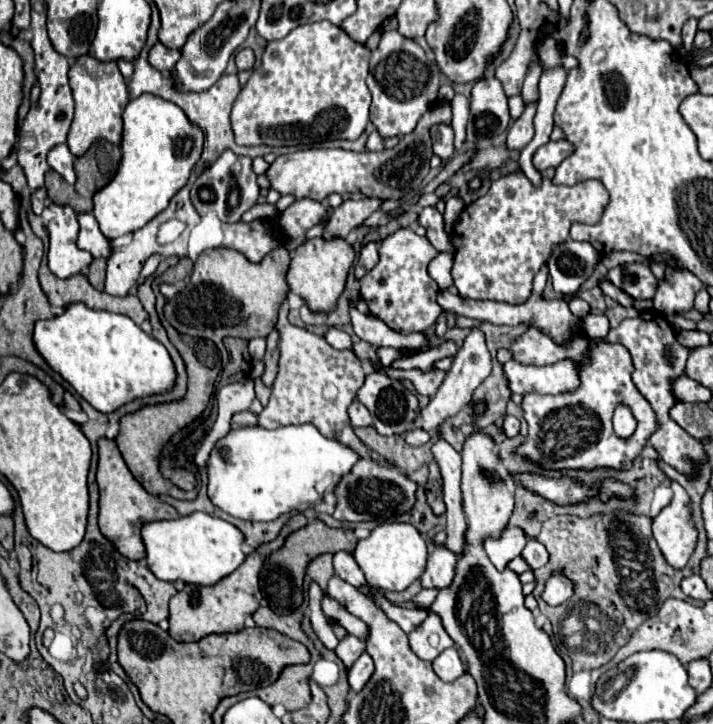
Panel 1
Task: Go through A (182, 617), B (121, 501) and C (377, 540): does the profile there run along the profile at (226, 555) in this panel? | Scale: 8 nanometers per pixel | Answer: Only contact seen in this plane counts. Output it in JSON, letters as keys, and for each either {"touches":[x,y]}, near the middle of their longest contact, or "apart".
{"A":{"touches":[219,579]},"B":{"touches":[151,521]},"C":"apart"}

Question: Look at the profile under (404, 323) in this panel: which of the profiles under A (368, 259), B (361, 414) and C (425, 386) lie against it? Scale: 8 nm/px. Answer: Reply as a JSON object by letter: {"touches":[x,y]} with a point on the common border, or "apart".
{"A":{"touches":[374,266]},"B":"apart","C":"apart"}

